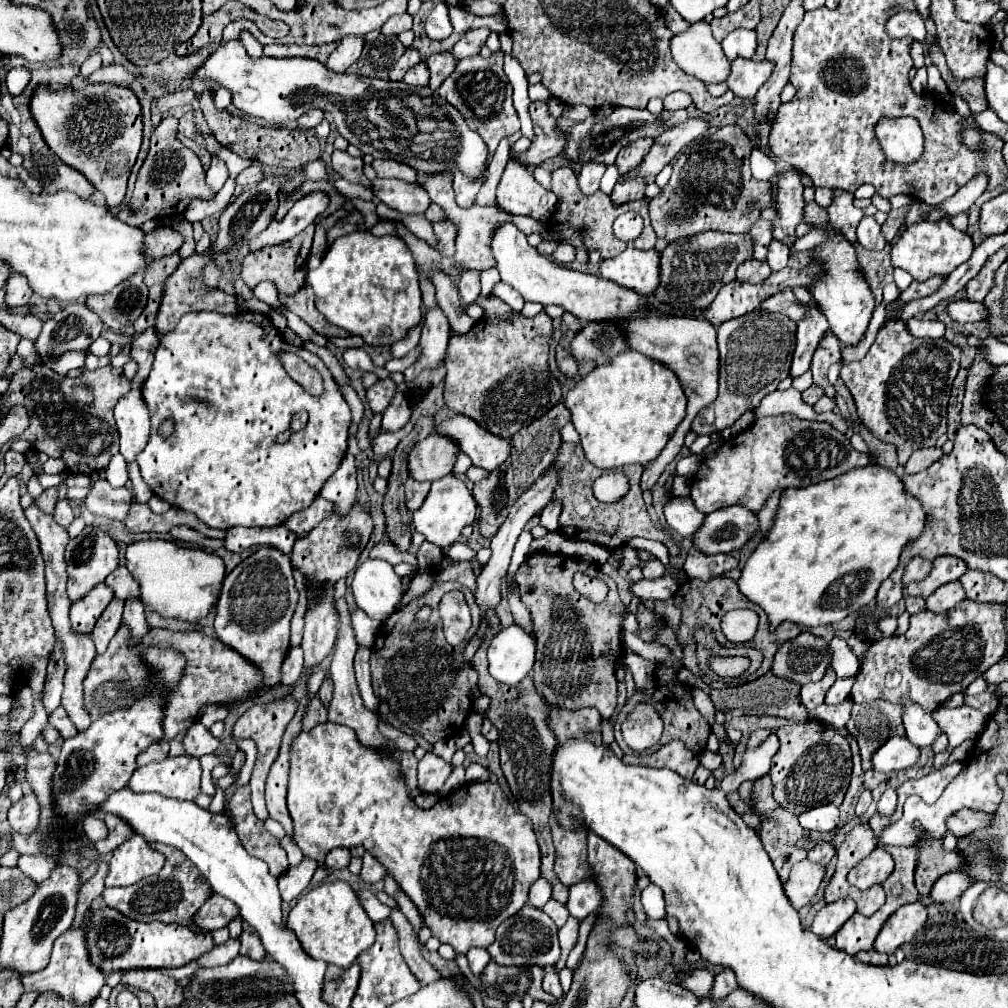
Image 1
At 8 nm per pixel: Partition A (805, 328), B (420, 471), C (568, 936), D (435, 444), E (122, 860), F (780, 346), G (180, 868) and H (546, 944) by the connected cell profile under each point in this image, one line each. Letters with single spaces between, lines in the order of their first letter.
A
B D
C
E
F
G
H

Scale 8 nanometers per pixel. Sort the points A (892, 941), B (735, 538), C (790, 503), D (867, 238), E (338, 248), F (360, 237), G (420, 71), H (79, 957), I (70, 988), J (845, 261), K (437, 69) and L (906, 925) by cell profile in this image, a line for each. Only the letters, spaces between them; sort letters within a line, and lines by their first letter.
A L
B
C
D
E F
G
H I
J
K

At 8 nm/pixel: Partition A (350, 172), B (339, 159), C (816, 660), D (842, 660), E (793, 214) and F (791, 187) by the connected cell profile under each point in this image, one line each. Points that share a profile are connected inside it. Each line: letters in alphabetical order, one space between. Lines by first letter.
A B
C
D
E F

